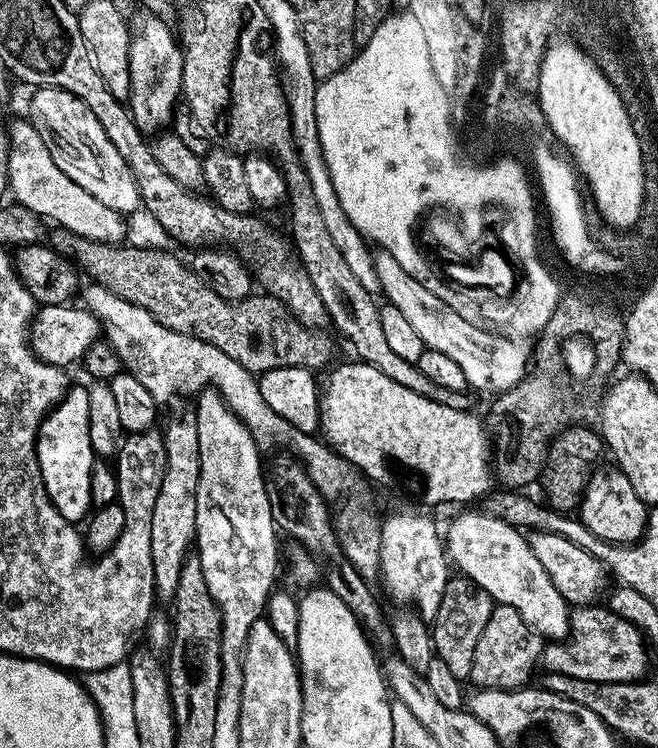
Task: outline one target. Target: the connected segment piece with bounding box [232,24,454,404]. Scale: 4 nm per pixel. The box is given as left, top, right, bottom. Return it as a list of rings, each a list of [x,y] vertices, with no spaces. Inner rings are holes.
[[[256,24],[244,32],[244,44],[240,48],[240,60],[236,60],[236,128],[232,128],[232,136],[236,136],[236,144],[250,144],[254,150],[267,150],[276,165],[280,168],[286,182],[286,206],[292,210],[291,243],[294,251],[303,264],[310,282],[314,282],[314,290],[318,290],[318,298],[322,298],[322,306],[328,311],[331,327],[336,327],[348,339],[348,344],[357,352],[363,363],[374,366],[374,370],[382,370],[386,378],[398,382],[398,386],[406,386],[406,390],[414,390],[414,394],[422,394],[439,404],[452,404],[454,394],[442,386],[434,386],[426,374],[418,371],[415,364],[406,362],[386,343],[382,331],[381,305],[377,297],[371,296],[354,278],[350,266],[334,246],[330,233],[326,230],[326,222],[322,219],[322,210],[318,210],[318,201],[314,199],[314,190],[310,186],[310,178],[300,161],[292,133],[292,119],[288,103],[284,97],[284,85],[280,78],[278,65],[271,55],[262,47],[262,40],[256,37]]]

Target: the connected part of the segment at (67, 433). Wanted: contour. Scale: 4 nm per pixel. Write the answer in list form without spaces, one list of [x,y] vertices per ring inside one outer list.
[[[69,387],[65,397],[44,417],[40,424],[40,436],[36,439],[38,466],[42,470],[42,482],[50,502],[74,525],[89,515],[93,507],[90,492],[91,466],[94,453],[91,448],[88,388]]]

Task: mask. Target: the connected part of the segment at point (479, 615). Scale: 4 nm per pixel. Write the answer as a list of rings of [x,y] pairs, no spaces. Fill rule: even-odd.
[[[449,579],[446,594],[442,594],[442,602],[438,606],[438,614],[430,622],[430,631],[436,647],[436,659],[446,662],[450,671],[464,682],[471,677],[474,650],[478,646],[478,638],[482,638],[482,630],[486,630],[486,622],[490,622],[494,601],[486,590],[471,580],[459,579]]]

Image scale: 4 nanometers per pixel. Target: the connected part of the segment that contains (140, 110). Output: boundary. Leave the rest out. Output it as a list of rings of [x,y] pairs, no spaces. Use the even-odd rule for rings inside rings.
[[[140,10],[130,20],[130,94],[126,104],[134,122],[145,134],[159,133],[173,123],[173,113],[182,96],[184,53],[174,32],[158,16],[155,11]]]

